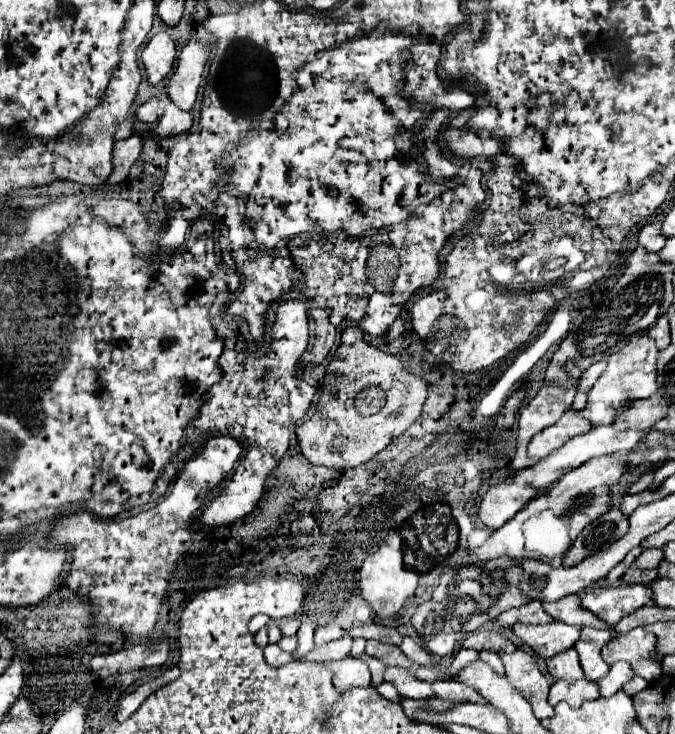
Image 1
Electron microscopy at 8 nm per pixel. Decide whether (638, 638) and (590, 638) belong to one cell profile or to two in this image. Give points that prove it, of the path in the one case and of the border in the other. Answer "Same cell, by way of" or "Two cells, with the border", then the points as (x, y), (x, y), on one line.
Two cells, with the border (611, 665), (609, 665), (602, 658), (601, 651), (602, 648), (606, 646), (606, 644), (608, 644), (608, 642), (613, 638), (614, 633)

